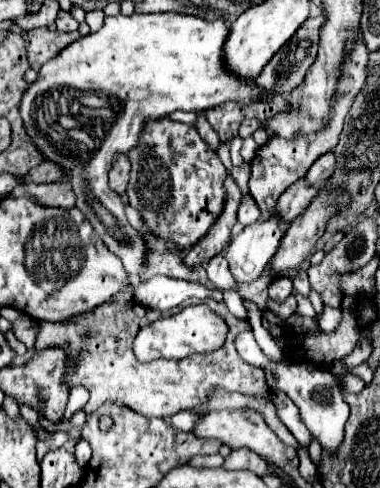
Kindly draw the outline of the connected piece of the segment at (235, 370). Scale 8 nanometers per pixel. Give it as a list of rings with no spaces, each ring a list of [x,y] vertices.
[[[190,298],[170,312],[161,312],[160,317],[176,314],[189,305],[209,304],[213,312],[221,314],[225,322],[229,324],[227,342],[223,348],[207,354],[193,354],[183,360],[153,360],[153,362],[139,362],[133,358],[133,338],[141,330],[143,320],[155,318],[155,310],[143,308],[141,318],[141,304],[127,302],[127,304],[101,304],[95,312],[87,314],[77,324],[65,326],[65,324],[41,324],[41,332],[37,336],[35,346],[41,350],[45,346],[63,346],[69,356],[81,354],[81,364],[77,370],[69,376],[69,386],[85,386],[91,392],[89,402],[85,404],[85,412],[95,412],[103,402],[115,400],[119,404],[125,404],[133,408],[135,412],[147,416],[147,418],[169,418],[183,410],[197,410],[201,404],[211,400],[211,396],[217,390],[227,392],[239,392],[249,396],[267,398],[271,396],[271,388],[267,386],[265,370],[259,366],[253,366],[249,362],[243,362],[243,358],[235,350],[235,338],[241,332],[249,332],[251,324],[247,320],[241,320],[233,316],[223,302],[215,302],[211,298],[203,300]]]

